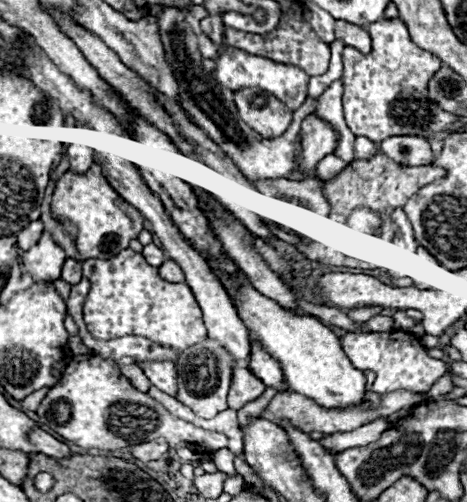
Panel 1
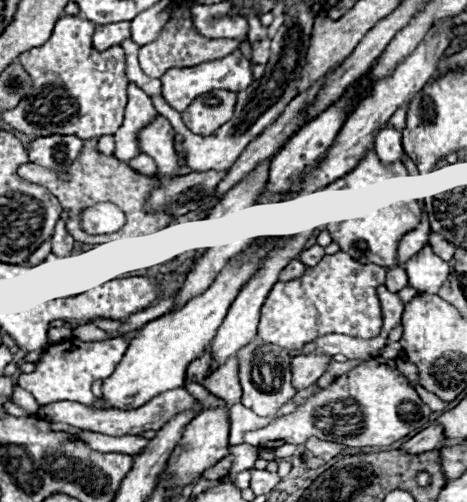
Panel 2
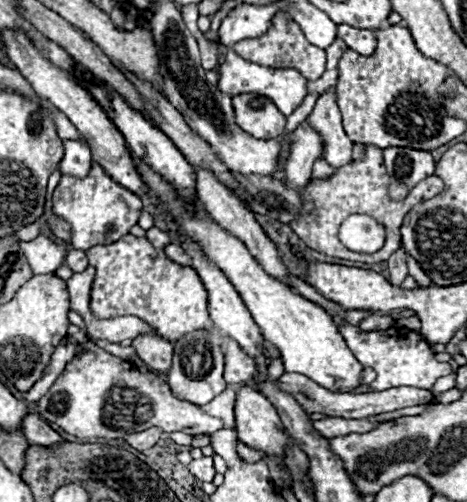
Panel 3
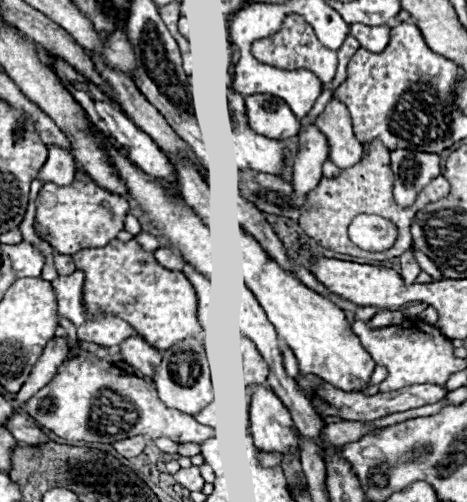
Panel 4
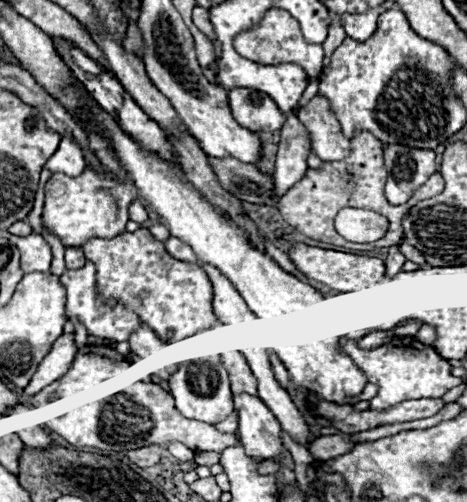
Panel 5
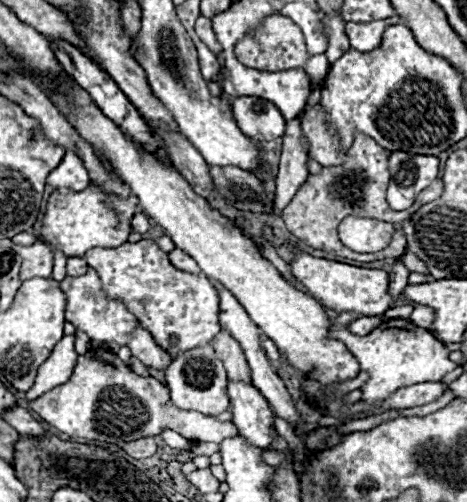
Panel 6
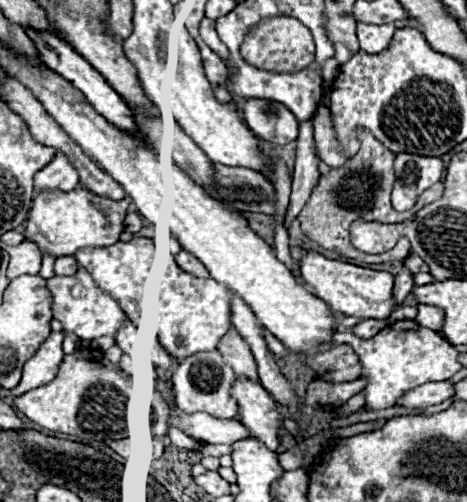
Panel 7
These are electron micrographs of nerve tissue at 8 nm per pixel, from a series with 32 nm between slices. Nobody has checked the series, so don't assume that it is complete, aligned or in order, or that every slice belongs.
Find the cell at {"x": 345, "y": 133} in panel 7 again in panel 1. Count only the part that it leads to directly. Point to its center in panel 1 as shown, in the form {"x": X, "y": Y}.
{"x": 385, "y": 94}

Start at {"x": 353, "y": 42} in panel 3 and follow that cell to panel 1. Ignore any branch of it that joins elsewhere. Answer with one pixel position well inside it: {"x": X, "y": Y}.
{"x": 351, "y": 35}

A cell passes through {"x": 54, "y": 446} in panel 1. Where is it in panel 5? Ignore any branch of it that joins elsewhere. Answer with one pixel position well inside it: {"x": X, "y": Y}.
{"x": 33, "y": 438}

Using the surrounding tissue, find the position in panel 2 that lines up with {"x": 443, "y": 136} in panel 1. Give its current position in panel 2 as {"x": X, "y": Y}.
{"x": 19, "y": 134}

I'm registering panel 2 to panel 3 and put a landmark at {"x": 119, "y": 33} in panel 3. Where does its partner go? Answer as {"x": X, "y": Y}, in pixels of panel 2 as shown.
{"x": 345, "y": 23}

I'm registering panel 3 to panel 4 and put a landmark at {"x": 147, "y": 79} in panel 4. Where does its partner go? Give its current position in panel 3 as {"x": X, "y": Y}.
{"x": 166, "y": 77}

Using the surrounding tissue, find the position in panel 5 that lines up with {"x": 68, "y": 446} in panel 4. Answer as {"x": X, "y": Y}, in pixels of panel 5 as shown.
{"x": 80, "y": 453}

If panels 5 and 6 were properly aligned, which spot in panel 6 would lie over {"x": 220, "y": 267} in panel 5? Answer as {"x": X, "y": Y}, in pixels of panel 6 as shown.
{"x": 224, "y": 278}

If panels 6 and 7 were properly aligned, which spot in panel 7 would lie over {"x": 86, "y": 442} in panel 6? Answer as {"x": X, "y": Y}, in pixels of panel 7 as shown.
{"x": 71, "y": 439}

